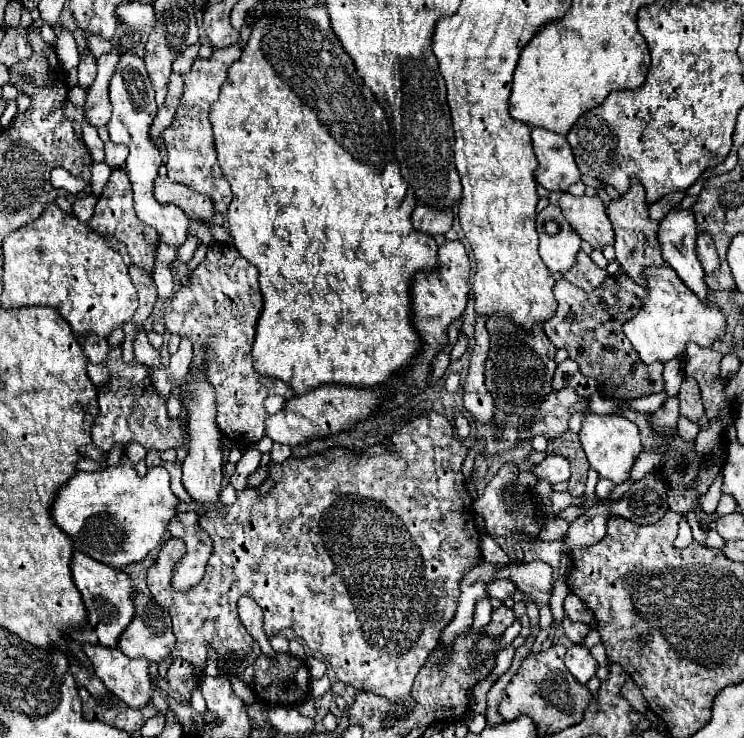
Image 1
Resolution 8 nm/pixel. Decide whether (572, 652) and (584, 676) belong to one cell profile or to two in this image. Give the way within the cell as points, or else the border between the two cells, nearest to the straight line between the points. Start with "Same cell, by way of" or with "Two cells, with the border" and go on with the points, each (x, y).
Same cell, by way of (587, 667)

